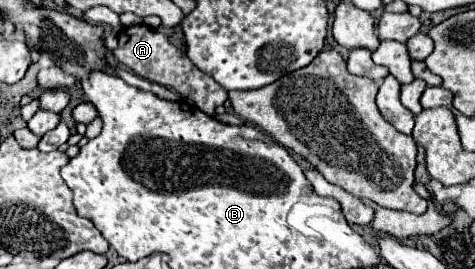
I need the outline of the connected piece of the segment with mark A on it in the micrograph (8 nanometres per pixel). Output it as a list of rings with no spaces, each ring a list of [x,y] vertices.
[[[147,25],[125,27],[119,33],[119,47],[113,51],[113,55],[139,77],[159,83],[163,87],[171,87],[177,93],[181,93],[183,97],[191,99],[195,103],[195,107],[201,109],[203,113],[207,113],[209,117],[215,117],[215,109],[219,105],[223,105],[227,99],[227,91],[221,89],[209,75],[199,71],[189,61],[189,57],[185,55],[185,51],[181,47],[177,47],[167,35],[161,35]]]

